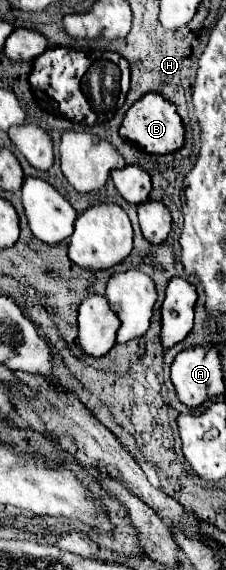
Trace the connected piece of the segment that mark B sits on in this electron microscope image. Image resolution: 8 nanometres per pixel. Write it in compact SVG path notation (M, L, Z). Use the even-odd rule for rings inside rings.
M146 94L126 112L120 126L120 136L148 154L170 154L184 144L184 126L176 114L176 106L170 100L160 94Z

